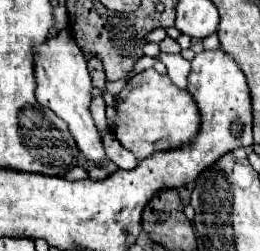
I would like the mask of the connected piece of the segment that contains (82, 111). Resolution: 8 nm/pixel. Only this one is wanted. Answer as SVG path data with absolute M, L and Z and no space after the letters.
M69 29L59 31L55 37L51 37L49 41L45 41L35 49L35 79L37 79L37 89L35 89L37 101L43 107L49 107L57 117L61 117L69 125L69 133L73 135L81 155L95 165L105 163L107 153L103 147L103 139L89 113L89 105L93 99L91 75L87 71L87 61L81 49L77 49Z

